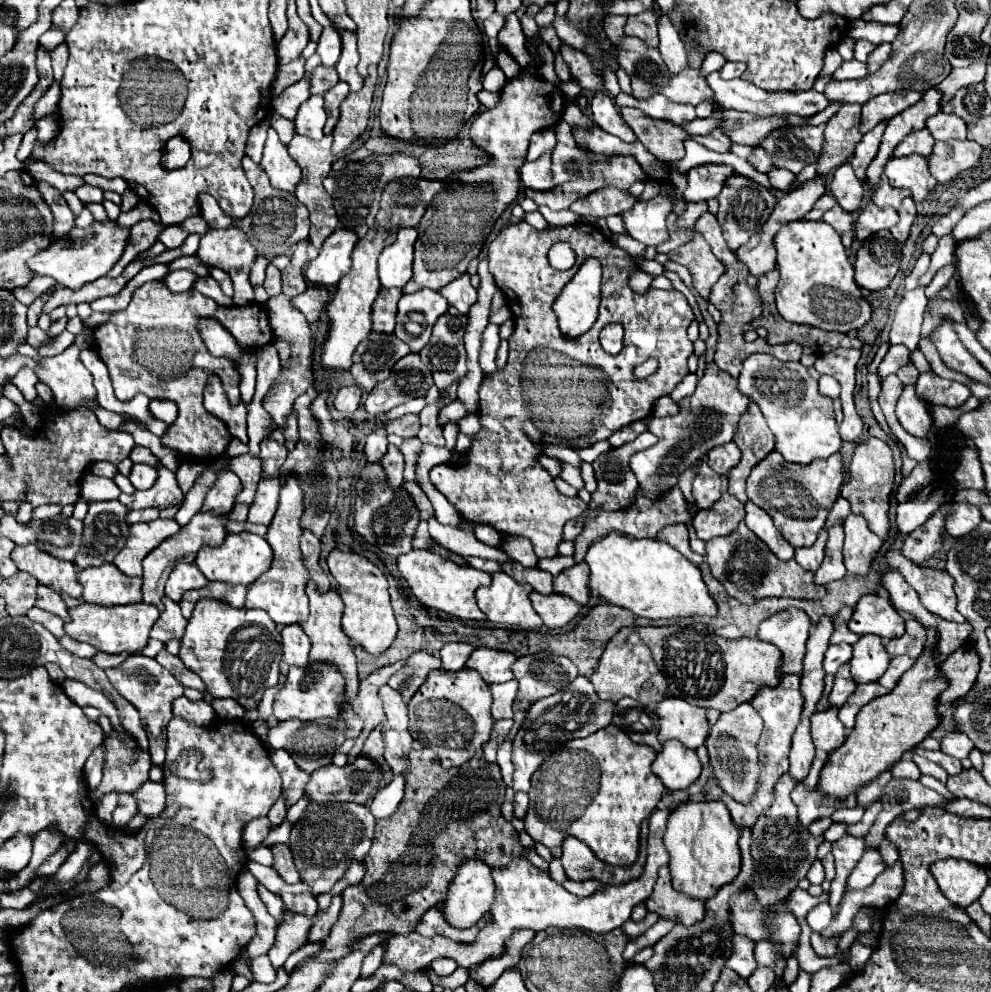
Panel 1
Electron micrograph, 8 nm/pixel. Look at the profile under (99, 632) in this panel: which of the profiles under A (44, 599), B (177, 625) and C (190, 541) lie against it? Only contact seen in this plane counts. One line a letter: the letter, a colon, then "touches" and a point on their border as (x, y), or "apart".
A: touches (69, 616)
B: touches (154, 623)
C: touches (152, 604)

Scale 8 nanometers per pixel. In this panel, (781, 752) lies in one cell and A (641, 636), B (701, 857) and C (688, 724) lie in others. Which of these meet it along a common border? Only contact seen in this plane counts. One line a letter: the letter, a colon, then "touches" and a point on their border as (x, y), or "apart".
A: touches (768, 687)
B: touches (726, 806)
C: apart

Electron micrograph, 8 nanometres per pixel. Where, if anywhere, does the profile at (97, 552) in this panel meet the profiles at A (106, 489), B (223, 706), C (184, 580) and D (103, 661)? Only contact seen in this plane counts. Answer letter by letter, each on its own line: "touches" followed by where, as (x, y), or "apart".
A: touches (103, 500)
B: apart
C: apart
D: apart

